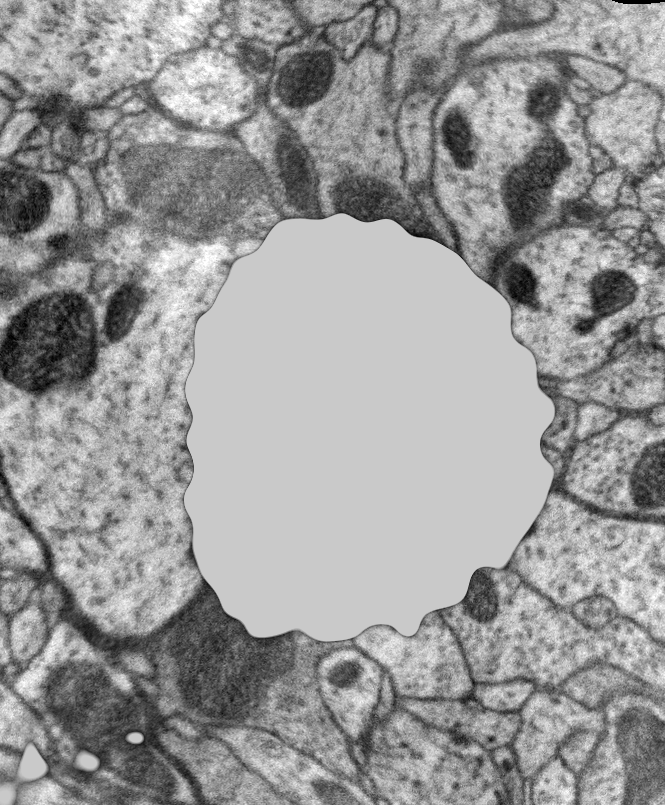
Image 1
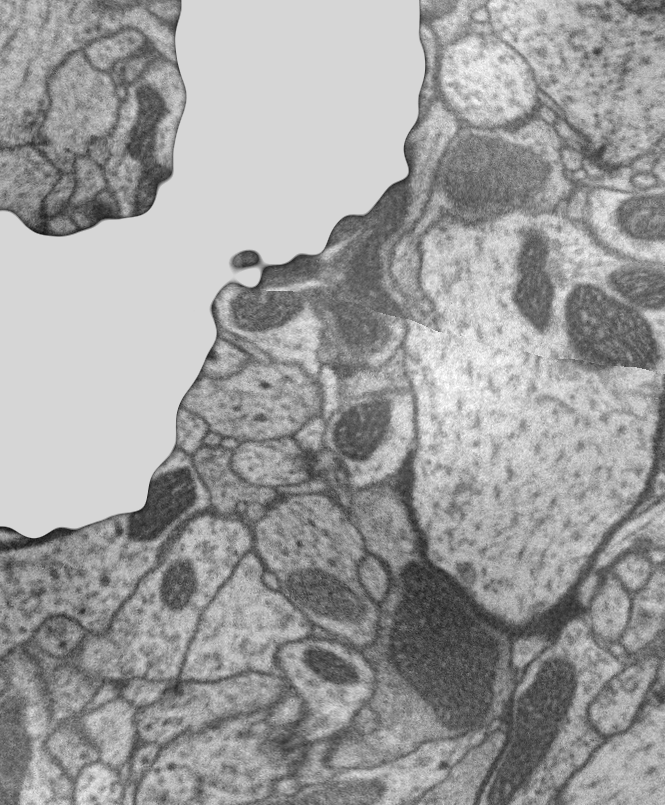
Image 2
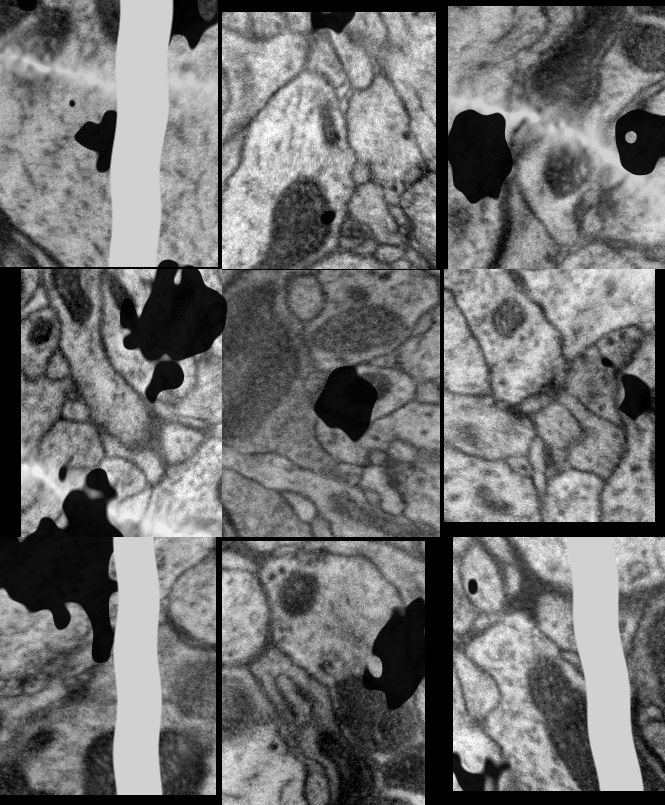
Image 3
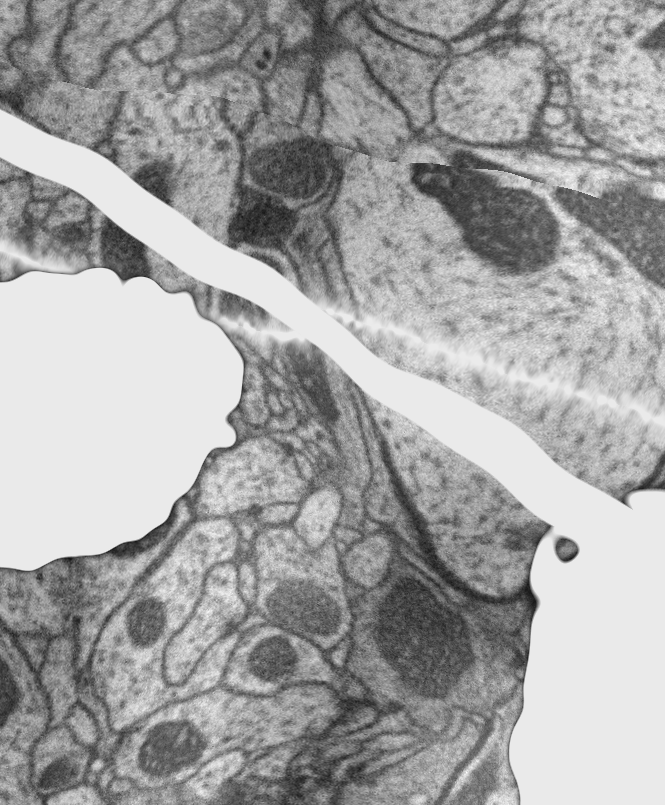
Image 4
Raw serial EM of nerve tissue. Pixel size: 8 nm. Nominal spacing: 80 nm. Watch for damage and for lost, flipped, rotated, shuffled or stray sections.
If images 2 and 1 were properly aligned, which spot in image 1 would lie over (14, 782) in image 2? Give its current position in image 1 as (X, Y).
(629, 765)

